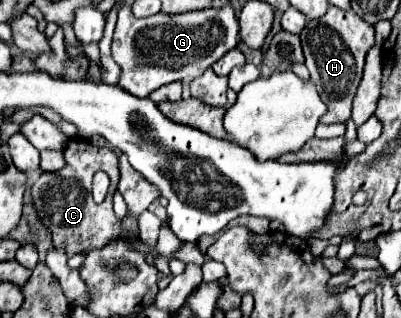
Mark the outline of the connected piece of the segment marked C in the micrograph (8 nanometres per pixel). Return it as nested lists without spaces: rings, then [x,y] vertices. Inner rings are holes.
[[[70,139],[68,147],[64,149],[66,167],[56,173],[42,173],[40,179],[32,187],[34,207],[44,223],[44,227],[50,231],[50,235],[56,235],[54,243],[64,243],[68,247],[68,257],[76,255],[78,251],[92,251],[102,249],[110,241],[116,239],[128,239],[130,233],[122,227],[122,223],[116,219],[112,211],[112,197],[118,185],[118,155],[108,147],[96,147],[86,139]],[[96,171],[106,171],[110,177],[110,189],[104,203],[96,205],[92,201],[92,175]]]

